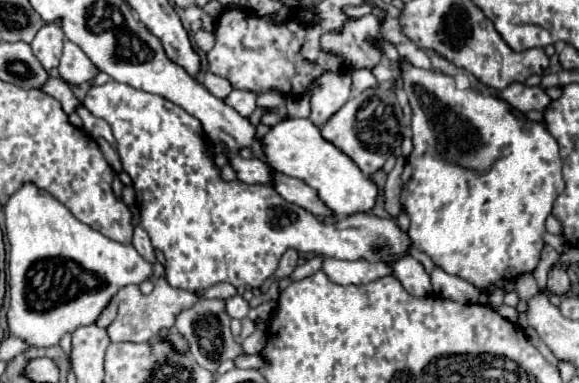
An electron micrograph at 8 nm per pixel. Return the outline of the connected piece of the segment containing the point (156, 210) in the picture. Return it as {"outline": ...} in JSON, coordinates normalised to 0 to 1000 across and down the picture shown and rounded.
{"outline":[[[188,211],[157,227],[143,274],[161,300],[181,311],[195,337],[212,441],[230,467],[244,587],[257,608],[264,645],[285,666],[285,723],[295,749],[344,765],[378,734],[392,734],[406,749],[430,744],[440,755],[472,723],[482,676],[496,650],[513,650],[523,661],[544,655],[558,671],[599,681],[668,681],[706,661],[710,624],[703,624],[703,603],[689,598],[686,577],[675,567],[661,572],[641,556],[613,556],[603,567],[585,567],[585,577],[575,582],[554,582],[523,540],[496,530],[468,483],[427,483],[413,467],[389,478],[378,467],[378,441],[368,431],[368,410],[358,394],[358,358],[347,321],[309,274],[275,248],[240,238],[216,217]]]}

